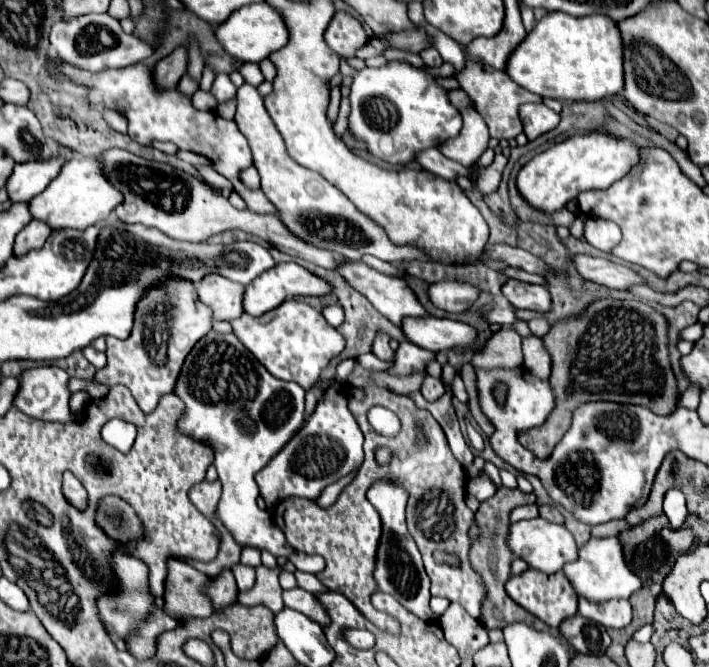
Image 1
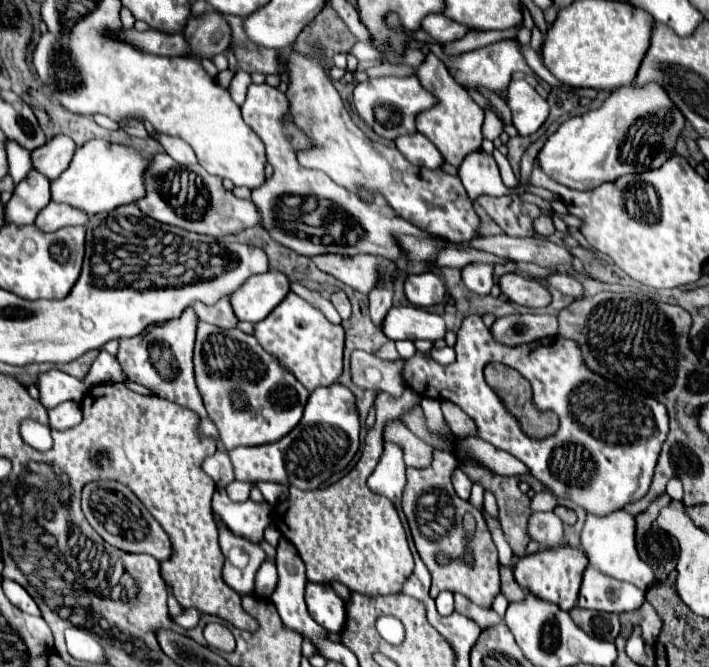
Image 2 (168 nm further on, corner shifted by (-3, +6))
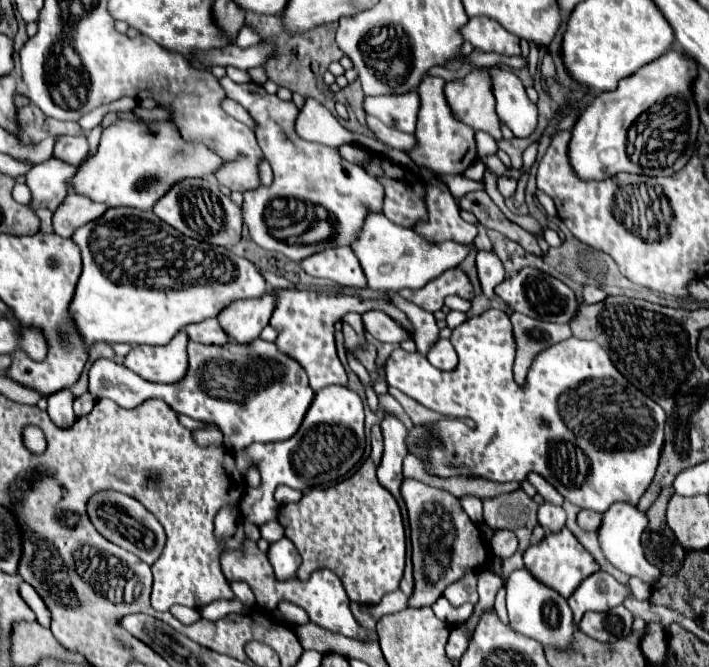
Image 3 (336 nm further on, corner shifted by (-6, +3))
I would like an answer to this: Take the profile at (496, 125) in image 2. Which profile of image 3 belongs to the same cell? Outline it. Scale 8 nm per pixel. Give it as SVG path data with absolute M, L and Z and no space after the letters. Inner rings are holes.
M483 131L475 133L475 143L477 143L477 159L485 159L497 153L495 139L491 135L483 135Z

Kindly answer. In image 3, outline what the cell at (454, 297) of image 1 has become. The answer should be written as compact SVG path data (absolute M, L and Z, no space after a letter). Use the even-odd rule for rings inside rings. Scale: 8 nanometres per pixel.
M479 251L477 253L477 271L479 271L479 281L483 287L483 293L491 299L495 297L493 289L503 283L505 279L505 269L501 259L493 251Z

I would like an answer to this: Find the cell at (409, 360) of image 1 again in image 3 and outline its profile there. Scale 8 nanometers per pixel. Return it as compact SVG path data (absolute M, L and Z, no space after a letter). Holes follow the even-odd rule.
M387 291L387 297L389 301L401 309L408 319L413 323L415 327L415 343L417 343L417 351L419 353L427 353L429 347L439 339L439 327L437 327L437 321L434 315L423 311L421 307L417 307L415 303L403 299L397 291Z

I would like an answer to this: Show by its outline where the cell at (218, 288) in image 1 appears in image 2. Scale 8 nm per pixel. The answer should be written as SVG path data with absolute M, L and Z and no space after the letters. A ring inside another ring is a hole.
M224 296L220 298L216 304L208 306L208 304L202 304L202 302L196 302L194 304L194 310L196 310L196 316L202 320L202 322L210 322L210 324L216 324L220 328L234 328L236 326L236 314L232 310L232 304L230 304L230 296Z

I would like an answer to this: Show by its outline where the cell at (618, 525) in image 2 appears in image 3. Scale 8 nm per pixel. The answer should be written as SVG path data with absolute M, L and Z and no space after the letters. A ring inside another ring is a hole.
M613 503L603 513L603 527L599 529L599 543L601 543L601 549L607 557L607 561L613 563L619 571L623 571L631 577L639 577L647 585L655 585L661 571L655 565L651 565L643 555L641 533L645 531L645 527L647 527L647 515L641 513L635 505L631 505L631 503Z

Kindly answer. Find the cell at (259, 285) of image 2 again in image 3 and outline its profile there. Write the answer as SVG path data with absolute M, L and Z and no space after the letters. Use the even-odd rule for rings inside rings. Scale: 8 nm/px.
M265 293L263 299L243 299L231 303L219 313L219 325L235 343L251 343L269 323L275 307L275 297Z

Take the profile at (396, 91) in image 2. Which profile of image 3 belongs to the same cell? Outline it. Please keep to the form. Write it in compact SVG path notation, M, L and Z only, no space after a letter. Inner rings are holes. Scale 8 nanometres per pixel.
M413 91L411 95L365 97L363 109L365 113L385 121L389 127L395 127L405 133L413 133L419 111L419 95Z

